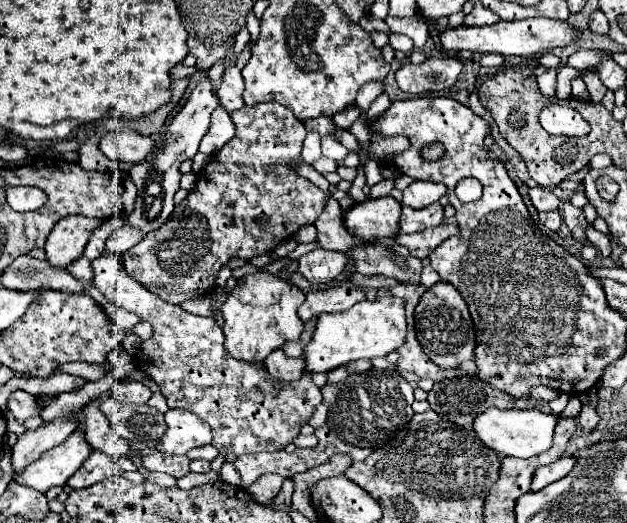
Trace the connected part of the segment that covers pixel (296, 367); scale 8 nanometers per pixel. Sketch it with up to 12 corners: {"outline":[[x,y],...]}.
{"outline":[[282,350],[266,358],[272,378],[292,382],[302,376],[304,360]]}

